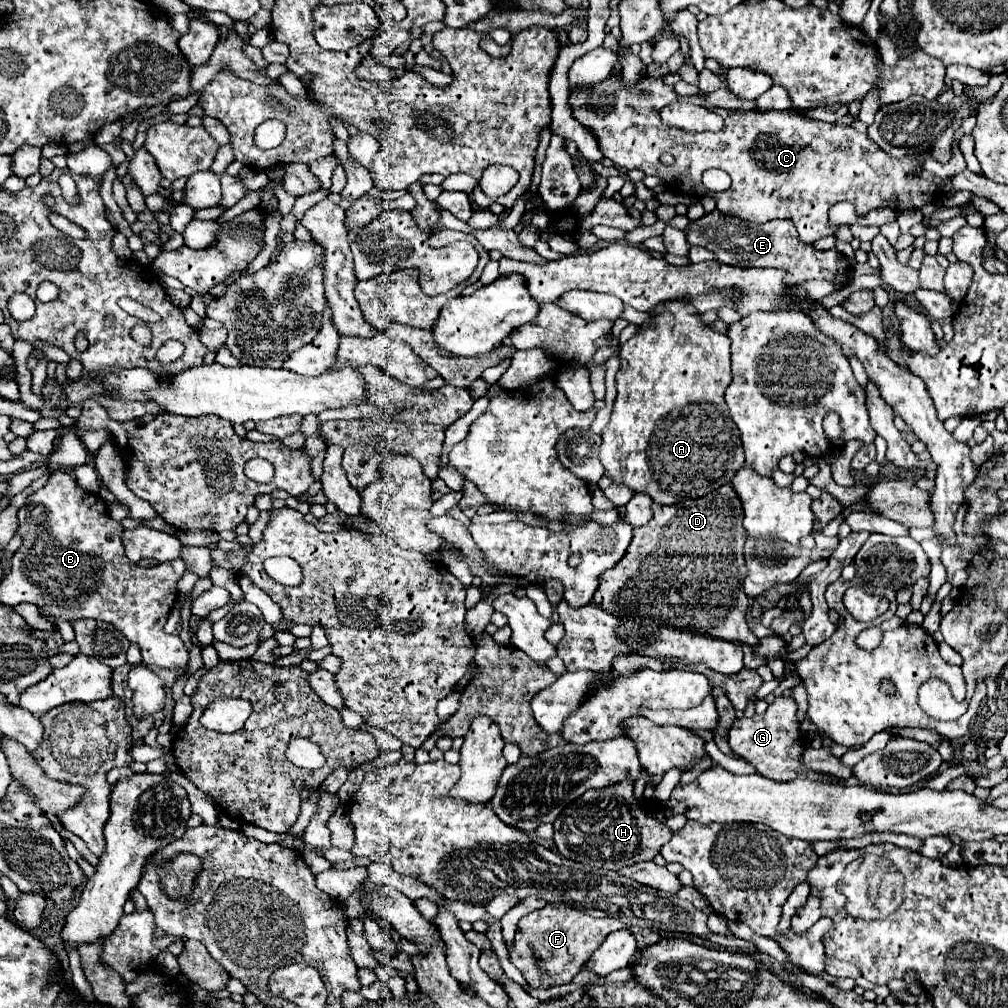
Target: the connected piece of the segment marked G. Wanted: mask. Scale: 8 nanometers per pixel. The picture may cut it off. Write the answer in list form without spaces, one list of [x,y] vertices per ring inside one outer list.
[[[777,697],[765,711],[763,717],[747,718],[742,717],[734,721],[730,731],[728,732],[729,745],[733,747],[733,751],[747,759],[757,773],[775,779],[775,781],[791,781],[795,777],[807,777],[807,779],[815,779],[821,781],[821,775],[815,771],[809,771],[801,765],[799,755],[805,749],[799,725],[797,725],[797,703],[793,697]]]

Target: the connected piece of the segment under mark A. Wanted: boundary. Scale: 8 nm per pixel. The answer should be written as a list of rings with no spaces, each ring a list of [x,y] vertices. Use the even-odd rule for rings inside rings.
[[[687,299],[661,303],[653,307],[651,321],[621,345],[621,367],[617,371],[617,399],[611,421],[603,431],[599,459],[605,475],[615,485],[627,485],[633,493],[647,493],[659,505],[681,503],[703,497],[725,483],[731,483],[735,471],[743,467],[745,455],[723,393],[731,385],[729,337],[701,323],[699,313]]]

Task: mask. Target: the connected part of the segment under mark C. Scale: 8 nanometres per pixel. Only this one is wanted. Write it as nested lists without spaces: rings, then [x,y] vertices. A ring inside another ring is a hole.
[[[617,77],[615,81],[605,79],[603,83],[581,87],[579,91],[571,93],[569,103],[573,107],[573,117],[595,133],[601,153],[609,157],[617,167],[641,169],[645,175],[659,175],[667,187],[687,191],[687,193],[695,191],[697,195],[709,195],[701,183],[701,173],[709,167],[719,167],[727,171],[733,179],[727,191],[717,193],[717,209],[723,215],[731,215],[731,217],[751,221],[751,223],[767,223],[773,217],[791,219],[803,243],[815,243],[821,237],[837,233],[837,225],[829,225],[827,211],[839,201],[853,203],[857,215],[863,217],[873,209],[885,209],[885,207],[893,211],[921,209],[927,203],[933,203],[933,197],[939,193],[939,185],[935,181],[921,177],[925,161],[933,157],[931,149],[919,155],[905,155],[903,159],[893,159],[885,151],[879,151],[879,147],[875,147],[875,143],[871,143],[867,135],[857,133],[853,127],[839,125],[839,123],[823,123],[823,121],[807,117],[805,113],[797,109],[767,111],[767,113],[755,113],[755,111],[743,111],[743,109],[717,109],[717,113],[725,119],[723,131],[685,133],[679,129],[665,127],[659,119],[661,103],[673,101],[673,99],[675,99],[673,87],[665,85],[661,79],[653,81],[653,79],[643,77],[633,89],[627,89],[621,83],[621,77]],[[643,89],[651,93],[649,99],[639,95]],[[661,153],[675,155],[675,163],[669,167],[663,165],[659,161]],[[909,171],[913,171],[913,179],[905,181],[905,175]]]

